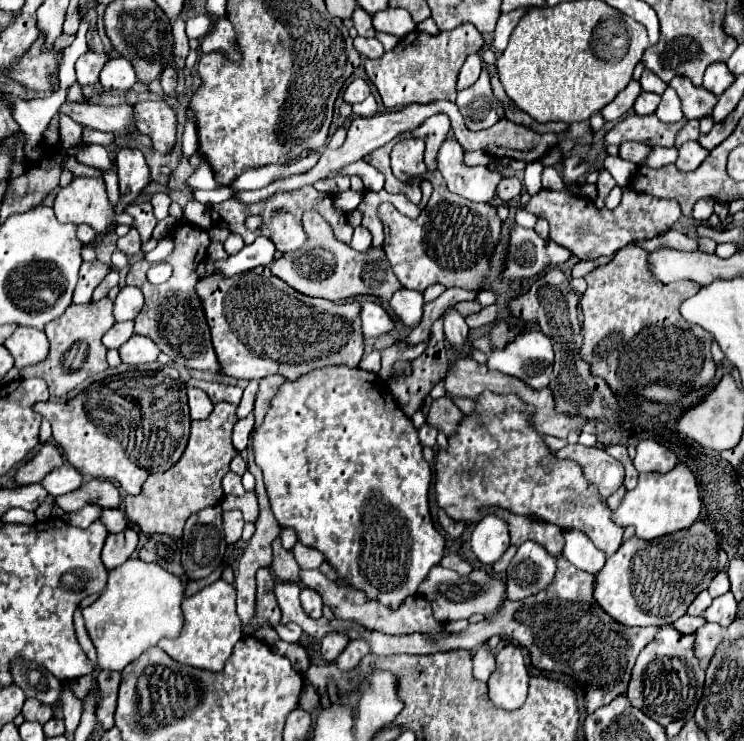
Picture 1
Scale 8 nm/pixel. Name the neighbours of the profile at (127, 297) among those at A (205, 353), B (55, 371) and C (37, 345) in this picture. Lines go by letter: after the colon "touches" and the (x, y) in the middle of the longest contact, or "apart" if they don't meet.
A: touches (143, 297)
B: touches (113, 314)
C: apart

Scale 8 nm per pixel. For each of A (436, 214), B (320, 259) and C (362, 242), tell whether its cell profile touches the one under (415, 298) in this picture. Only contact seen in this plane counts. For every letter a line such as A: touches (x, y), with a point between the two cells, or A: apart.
A: touches (413, 289)
B: touches (393, 293)
C: apart

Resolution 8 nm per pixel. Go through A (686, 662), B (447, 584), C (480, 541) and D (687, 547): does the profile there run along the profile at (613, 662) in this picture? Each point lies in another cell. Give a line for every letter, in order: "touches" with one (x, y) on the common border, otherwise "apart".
A: touches (637, 658)
B: touches (499, 609)
C: touches (505, 521)
D: touches (612, 616)

